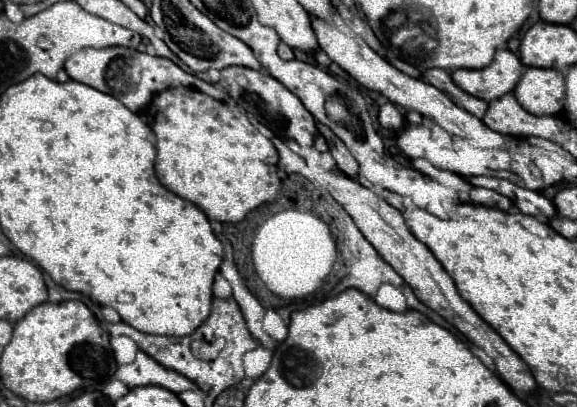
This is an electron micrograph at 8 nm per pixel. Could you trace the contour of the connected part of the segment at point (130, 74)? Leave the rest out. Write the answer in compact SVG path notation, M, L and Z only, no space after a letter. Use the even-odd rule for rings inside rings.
M108 47L108 49L80 49L74 55L68 57L66 61L66 71L70 75L70 79L90 85L102 93L110 93L112 97L120 99L130 111L140 113L150 99L168 89L168 87L190 87L194 85L194 89L220 99L220 101L228 101L228 93L220 87L220 85L212 85L208 81L202 81L200 77L184 71L182 67L178 67L176 63L172 63L170 59L164 57L152 57L148 53L140 53L136 49L126 49L126 47Z

